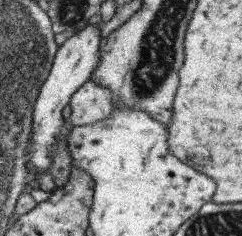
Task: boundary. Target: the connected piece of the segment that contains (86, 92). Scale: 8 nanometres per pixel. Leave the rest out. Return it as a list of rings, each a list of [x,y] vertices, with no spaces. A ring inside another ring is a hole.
[[[90,79],[71,98],[73,126],[85,126],[111,116],[114,110],[111,90]]]

